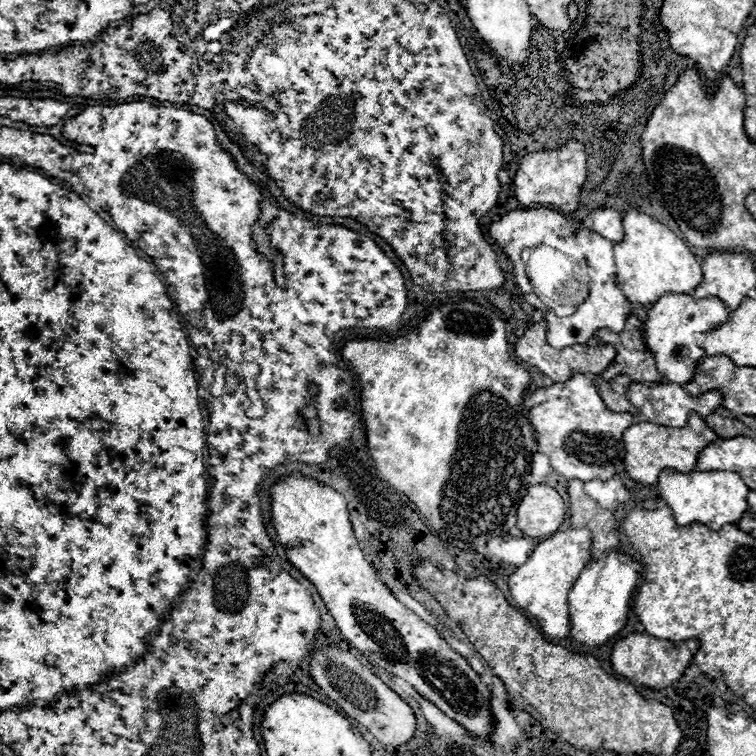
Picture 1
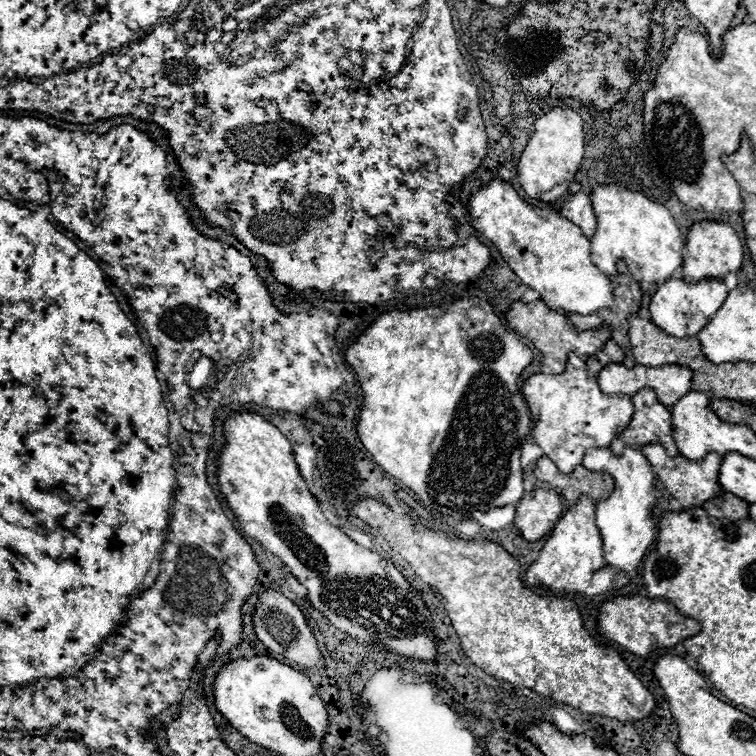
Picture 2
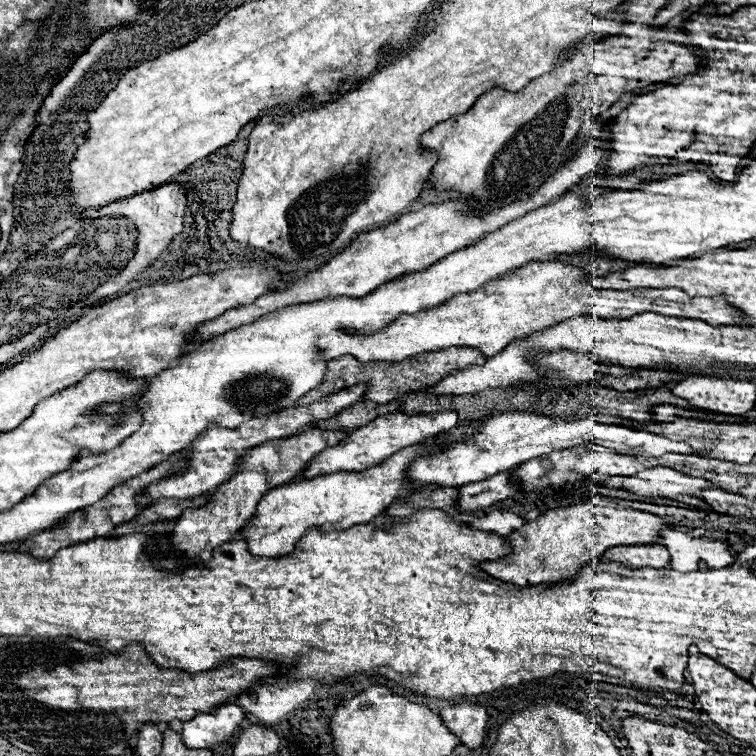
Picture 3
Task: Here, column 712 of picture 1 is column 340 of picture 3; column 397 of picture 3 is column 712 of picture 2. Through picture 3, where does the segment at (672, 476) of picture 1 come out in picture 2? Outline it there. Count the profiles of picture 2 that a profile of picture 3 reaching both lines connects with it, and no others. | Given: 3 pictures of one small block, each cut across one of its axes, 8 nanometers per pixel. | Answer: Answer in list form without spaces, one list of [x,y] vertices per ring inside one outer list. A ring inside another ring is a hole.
[[[648,444],[644,448],[640,448],[642,454],[648,458],[656,478],[662,482],[662,486],[684,506],[684,508],[690,508],[690,506],[702,506],[706,500],[712,500],[716,498],[720,492],[722,492],[722,486],[718,482],[718,470],[720,470],[720,464],[722,464],[722,458],[716,456],[714,452],[710,452],[704,460],[700,462],[692,462],[684,456],[674,456],[670,458],[664,448],[660,444]]]

